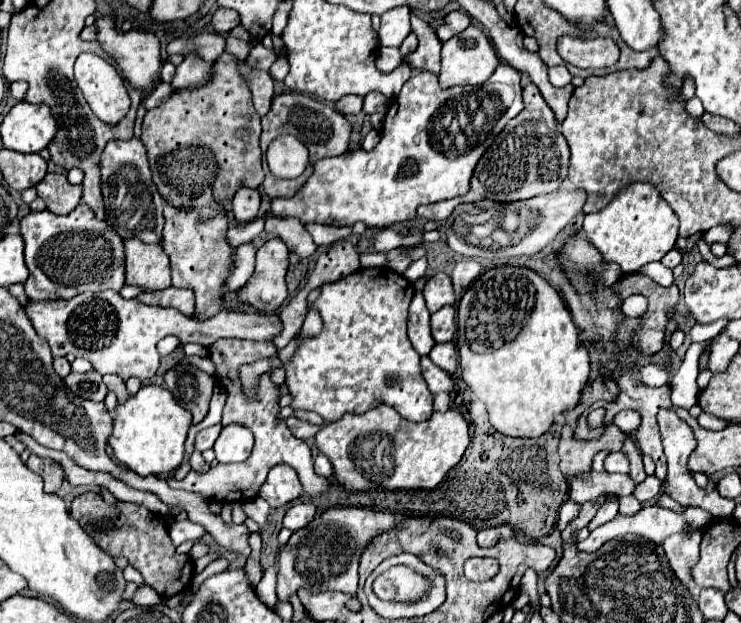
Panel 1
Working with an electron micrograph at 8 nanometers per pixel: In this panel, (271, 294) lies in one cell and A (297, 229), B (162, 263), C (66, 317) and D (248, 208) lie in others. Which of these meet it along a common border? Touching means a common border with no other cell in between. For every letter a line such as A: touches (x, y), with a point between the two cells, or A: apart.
A: touches (283, 241)
B: apart
C: touches (267, 312)
D: apart

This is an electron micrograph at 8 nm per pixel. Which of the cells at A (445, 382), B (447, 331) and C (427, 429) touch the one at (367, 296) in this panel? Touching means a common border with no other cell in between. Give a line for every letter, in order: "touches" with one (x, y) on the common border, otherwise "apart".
A: touches (423, 377)
B: apart
C: touches (384, 404)

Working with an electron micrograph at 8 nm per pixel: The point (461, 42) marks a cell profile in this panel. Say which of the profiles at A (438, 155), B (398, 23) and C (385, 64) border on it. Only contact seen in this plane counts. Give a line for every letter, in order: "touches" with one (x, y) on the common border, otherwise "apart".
A: touches (467, 84)
B: apart
C: apart

